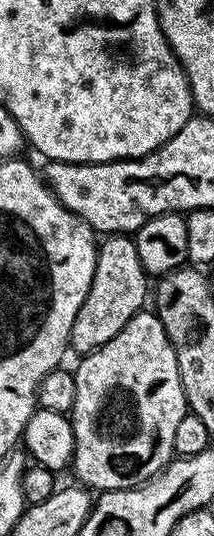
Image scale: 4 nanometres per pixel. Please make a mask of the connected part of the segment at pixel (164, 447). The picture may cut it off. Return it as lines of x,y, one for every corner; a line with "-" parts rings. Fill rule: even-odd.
141,311
137,315
133,315
133,319
129,319
129,323
125,323
125,327
121,327
121,331
117,331
117,335
113,335
113,339
109,339
109,343
97,347
80,361
83,362
77,367
74,366
73,369
77,383
77,399
73,399
73,407
69,414
73,427
73,439
75,440
74,480
92,491
140,488
146,481
150,481
151,478
157,476
173,459
175,453
173,435
177,431
177,423
181,423
181,419
189,411
185,391
181,387
181,375
177,371
177,355
169,343
169,335
165,335
165,327
161,323
159,314
154,311

